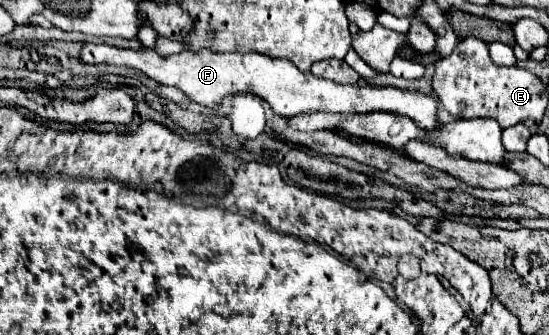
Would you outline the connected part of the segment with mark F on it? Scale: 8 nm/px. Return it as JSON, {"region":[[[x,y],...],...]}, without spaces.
{"region":[[[83,43],[79,59],[89,65],[107,63],[107,65],[125,65],[145,73],[149,79],[161,85],[175,85],[193,101],[217,109],[221,101],[229,95],[251,93],[269,103],[269,107],[281,117],[293,117],[307,111],[327,111],[327,113],[369,113],[369,111],[393,111],[397,115],[411,117],[421,127],[435,127],[437,99],[435,95],[425,95],[413,89],[397,89],[397,87],[357,87],[357,85],[337,85],[333,81],[317,79],[311,73],[301,73],[287,59],[269,59],[257,53],[215,53],[211,49],[181,51],[177,55],[161,57],[153,49],[117,49],[111,45]]]}

